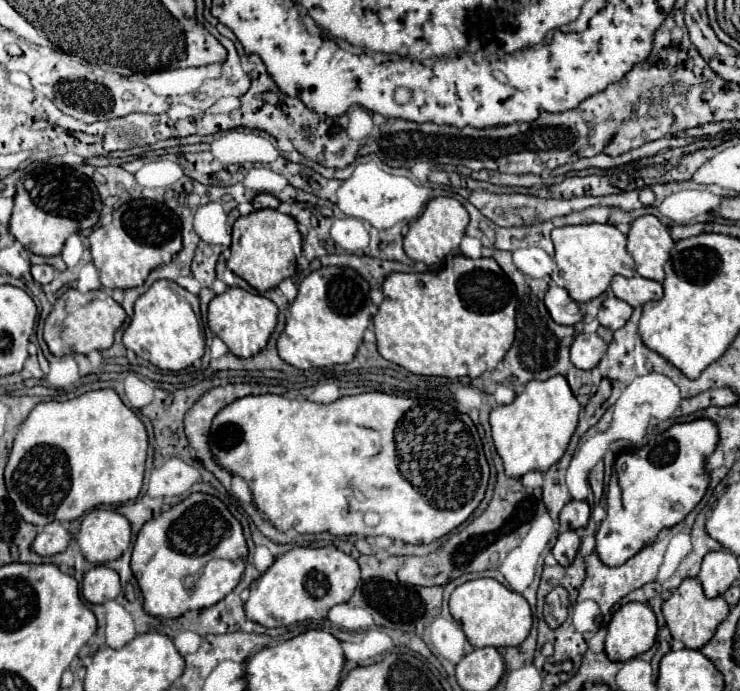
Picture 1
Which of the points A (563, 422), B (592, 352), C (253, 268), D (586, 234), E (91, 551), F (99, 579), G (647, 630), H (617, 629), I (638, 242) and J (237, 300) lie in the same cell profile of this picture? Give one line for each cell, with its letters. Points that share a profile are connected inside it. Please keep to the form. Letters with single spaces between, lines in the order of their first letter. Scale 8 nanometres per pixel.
A
B
C
D
E
F
G H
I
J

